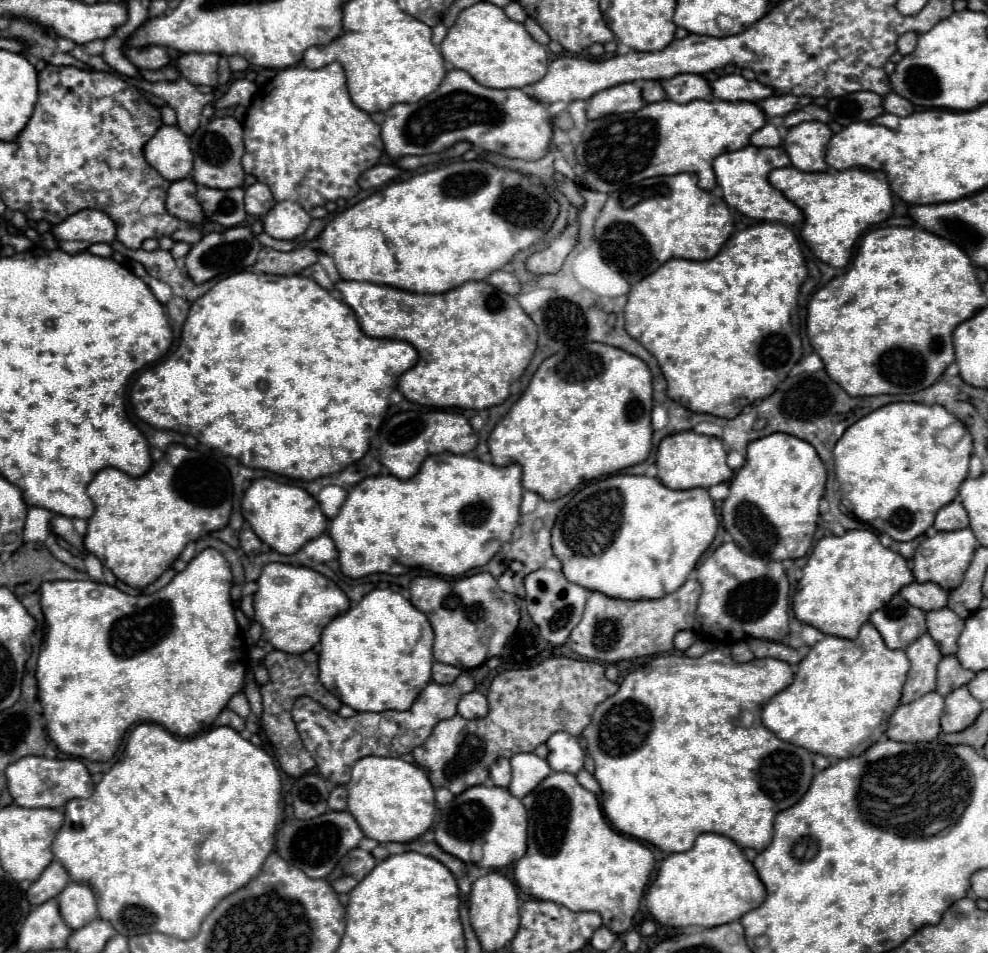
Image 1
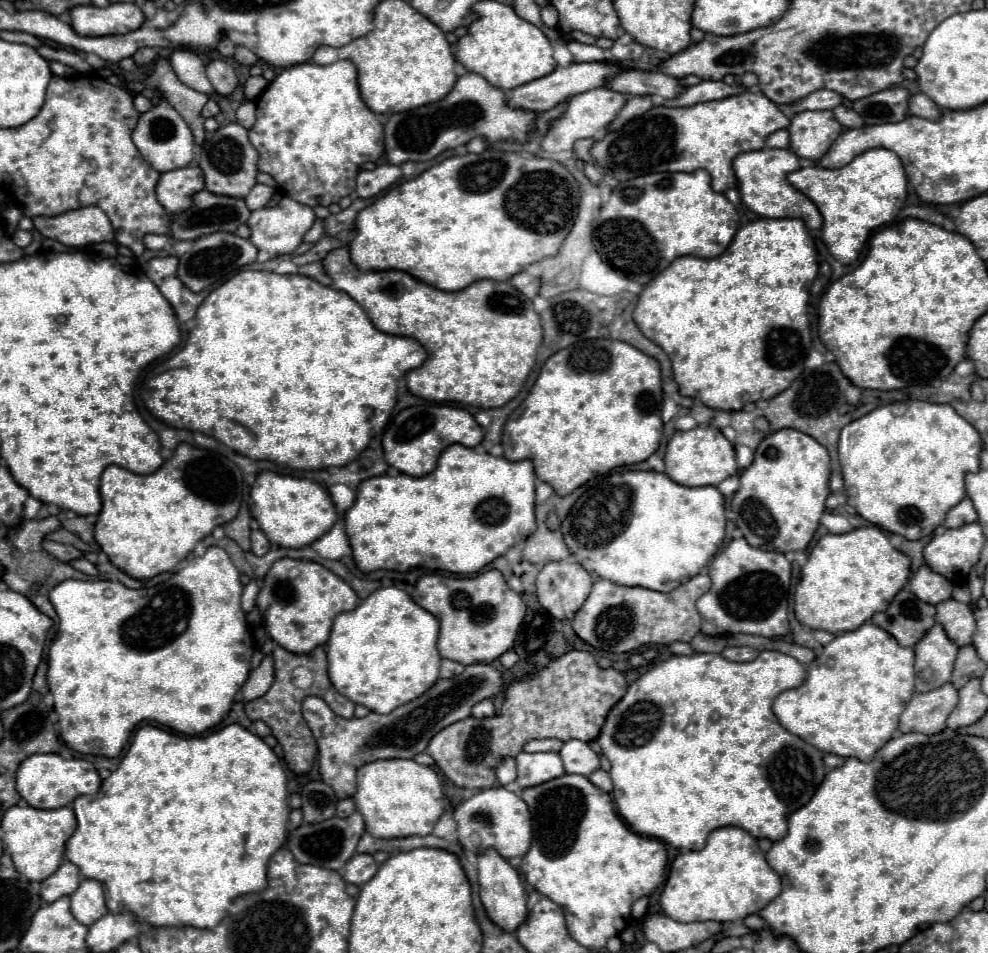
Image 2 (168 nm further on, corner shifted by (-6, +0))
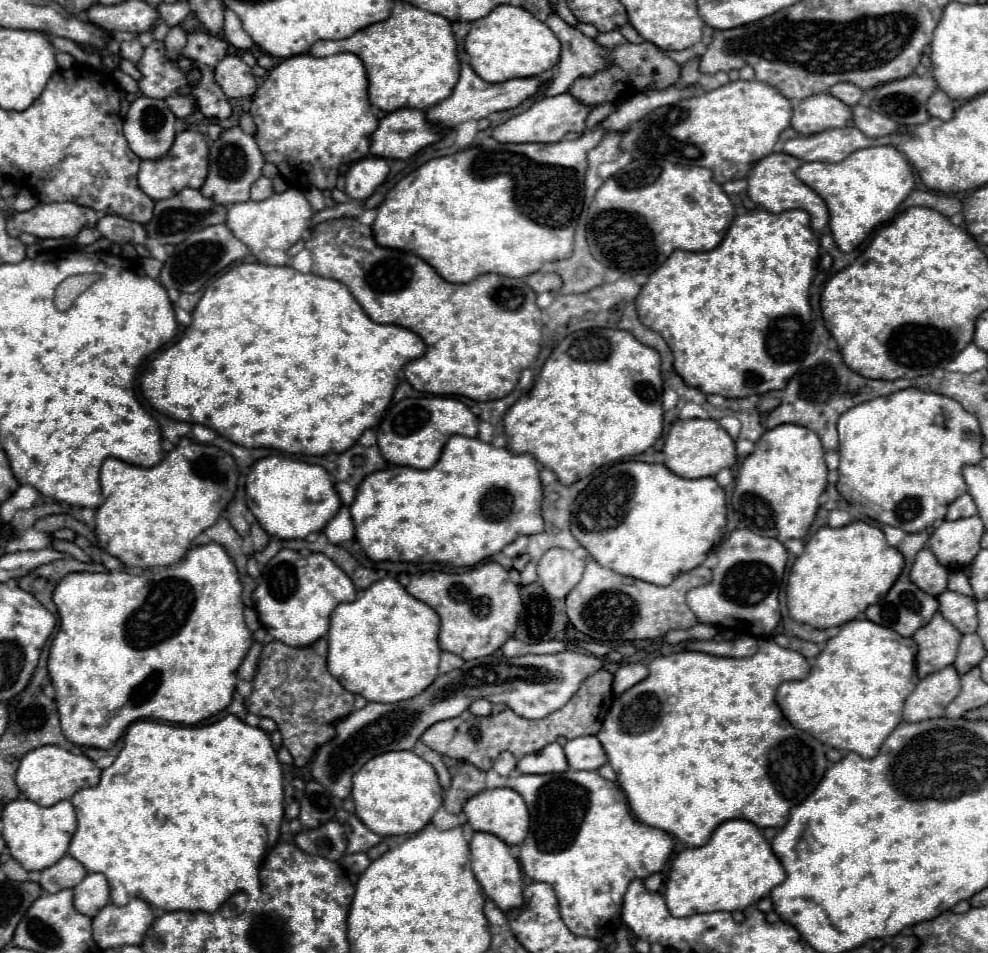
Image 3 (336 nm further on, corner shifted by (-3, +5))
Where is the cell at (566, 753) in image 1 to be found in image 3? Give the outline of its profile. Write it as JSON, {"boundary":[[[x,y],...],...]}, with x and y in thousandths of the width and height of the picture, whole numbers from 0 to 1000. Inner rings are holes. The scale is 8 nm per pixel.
{"boundary":[[[601,771],[577,775],[571,782],[571,790],[573,790],[577,807],[581,807],[581,809],[583,807],[603,809],[613,801],[613,790]]]}

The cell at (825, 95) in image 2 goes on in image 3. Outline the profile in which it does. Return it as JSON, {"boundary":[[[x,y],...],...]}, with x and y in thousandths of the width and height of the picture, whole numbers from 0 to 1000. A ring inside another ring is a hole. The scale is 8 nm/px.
{"boundary":[[[848,87],[848,89],[844,89],[844,91],[840,91],[840,95],[838,95],[842,102],[846,102],[846,104],[850,104],[852,108],[856,108],[856,110],[866,110],[868,106],[870,106],[870,102],[874,100],[874,95],[870,95],[866,89],[862,89],[862,87]]]}

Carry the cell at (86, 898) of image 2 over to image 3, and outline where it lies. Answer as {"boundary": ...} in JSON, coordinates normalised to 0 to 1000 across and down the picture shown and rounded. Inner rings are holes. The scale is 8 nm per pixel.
{"boundary":[[[89,916],[75,931],[75,952],[89,962],[95,962],[109,948],[109,941],[109,927],[103,916]]]}

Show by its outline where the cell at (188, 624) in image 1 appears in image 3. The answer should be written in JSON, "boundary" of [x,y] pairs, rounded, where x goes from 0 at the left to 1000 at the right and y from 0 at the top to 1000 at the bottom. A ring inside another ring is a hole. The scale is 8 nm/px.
{"boundary":[[[221,570],[194,574],[182,593],[140,603],[128,599],[69,601],[55,618],[61,660],[49,689],[65,773],[75,782],[111,786],[128,763],[140,754],[200,761],[227,746],[235,736],[241,715],[239,704],[255,677],[243,624],[245,612],[239,593]]]}

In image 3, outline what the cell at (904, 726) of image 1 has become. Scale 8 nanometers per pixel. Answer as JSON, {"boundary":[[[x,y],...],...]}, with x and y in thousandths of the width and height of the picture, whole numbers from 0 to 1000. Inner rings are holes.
{"boundary":[[[955,700],[935,710],[915,738],[915,757],[929,759],[955,752],[960,738],[972,727],[972,708],[966,700]]]}

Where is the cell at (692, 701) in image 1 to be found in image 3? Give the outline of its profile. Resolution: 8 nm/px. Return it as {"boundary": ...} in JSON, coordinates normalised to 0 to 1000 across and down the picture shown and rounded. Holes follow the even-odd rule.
{"boundary":[[[769,671],[769,681],[765,687],[761,689],[753,689],[753,692],[741,692],[741,689],[725,689],[725,687],[717,687],[717,685],[709,685],[709,683],[686,683],[680,685],[676,689],[664,689],[658,694],[656,698],[656,710],[650,712],[648,717],[644,717],[642,721],[638,721],[636,725],[632,725],[630,729],[626,729],[609,759],[609,765],[605,767],[605,778],[609,780],[615,799],[621,807],[621,811],[626,813],[626,824],[632,830],[636,845],[642,853],[642,857],[658,868],[670,870],[678,876],[682,876],[684,880],[688,880],[690,885],[694,885],[696,889],[709,889],[717,882],[717,876],[733,861],[739,859],[753,859],[763,864],[765,868],[773,870],[773,868],[794,868],[798,861],[798,851],[800,847],[806,843],[812,843],[822,830],[824,826],[830,822],[838,799],[832,786],[832,780],[824,773],[820,773],[818,769],[802,763],[794,750],[789,748],[787,740],[783,738],[783,727],[787,723],[789,717],[794,715],[806,715],[806,712],[816,712],[820,698],[816,694],[816,689],[812,689],[806,683],[794,681],[789,677],[785,677],[781,671]]]}

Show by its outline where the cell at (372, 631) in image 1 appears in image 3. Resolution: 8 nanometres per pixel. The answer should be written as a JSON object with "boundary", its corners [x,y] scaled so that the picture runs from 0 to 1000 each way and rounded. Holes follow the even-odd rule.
{"boundary":[[[401,608],[374,614],[356,633],[344,633],[334,647],[332,704],[358,729],[403,738],[429,725],[443,708],[445,650],[437,637],[413,624]]]}

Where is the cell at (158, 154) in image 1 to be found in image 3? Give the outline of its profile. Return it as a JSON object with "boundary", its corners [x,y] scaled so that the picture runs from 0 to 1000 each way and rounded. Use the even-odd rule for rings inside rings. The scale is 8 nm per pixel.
{"boundary":[[[140,102],[126,123],[126,142],[142,167],[164,167],[178,146],[178,121],[164,104]]]}

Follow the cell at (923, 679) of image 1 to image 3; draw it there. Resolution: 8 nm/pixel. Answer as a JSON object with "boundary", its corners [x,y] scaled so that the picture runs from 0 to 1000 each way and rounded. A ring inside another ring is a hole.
{"boundary":[[[947,643],[939,656],[927,662],[925,673],[929,675],[927,687],[929,710],[935,712],[945,704],[964,698],[972,668],[974,666],[968,662],[968,658],[964,658],[951,643]]]}

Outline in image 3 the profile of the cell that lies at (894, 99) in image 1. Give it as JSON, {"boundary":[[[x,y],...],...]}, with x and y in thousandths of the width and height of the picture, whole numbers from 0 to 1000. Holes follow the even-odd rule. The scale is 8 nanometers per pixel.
{"boundary":[[[947,95],[947,98],[939,104],[937,114],[939,114],[939,119],[941,119],[943,123],[949,123],[949,125],[960,127],[960,125],[964,123],[964,119],[966,119],[966,106],[960,104],[960,100],[955,100],[953,95]]]}

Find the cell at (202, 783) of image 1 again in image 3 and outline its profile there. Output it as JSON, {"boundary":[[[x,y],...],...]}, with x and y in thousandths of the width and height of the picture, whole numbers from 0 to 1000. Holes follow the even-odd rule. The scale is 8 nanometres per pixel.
{"boundary":[[[229,750],[227,754],[215,759],[215,761],[202,761],[202,763],[182,763],[182,761],[168,761],[160,757],[138,757],[130,763],[126,773],[126,786],[117,794],[117,799],[103,809],[103,817],[97,826],[81,828],[73,836],[73,845],[77,849],[79,857],[79,870],[73,876],[69,895],[81,903],[89,914],[103,916],[109,922],[111,929],[111,943],[115,950],[128,950],[132,943],[144,943],[156,954],[164,956],[206,956],[217,958],[221,956],[237,937],[249,937],[259,939],[263,937],[263,922],[261,914],[271,897],[271,893],[279,887],[283,876],[283,864],[287,857],[287,830],[285,830],[285,803],[279,794],[279,788],[273,780],[273,773],[269,767],[261,763],[253,763],[247,757],[243,757],[239,750]]]}

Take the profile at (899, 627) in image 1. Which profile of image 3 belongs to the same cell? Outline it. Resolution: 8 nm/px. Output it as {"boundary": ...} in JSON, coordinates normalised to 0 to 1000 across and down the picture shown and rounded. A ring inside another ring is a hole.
{"boundary":[[[909,608],[897,626],[874,641],[877,650],[923,668],[949,641],[947,626],[931,620],[923,610]]]}

